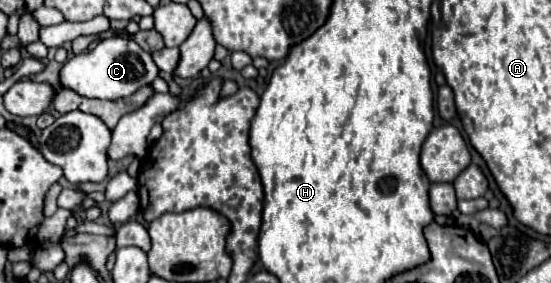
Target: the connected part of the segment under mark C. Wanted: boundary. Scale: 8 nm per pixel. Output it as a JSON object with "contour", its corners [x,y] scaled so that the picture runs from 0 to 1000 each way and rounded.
{"contour":[[[201,127],[183,141],[172,177],[147,184],[125,205],[111,247],[111,304],[136,318],[158,346],[183,346],[183,353],[216,353],[238,339],[256,304],[274,297],[289,269],[289,240],[281,233],[270,184],[263,184],[249,148],[238,134],[227,141],[220,127]]]}

